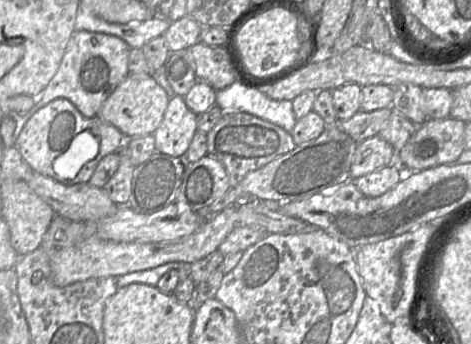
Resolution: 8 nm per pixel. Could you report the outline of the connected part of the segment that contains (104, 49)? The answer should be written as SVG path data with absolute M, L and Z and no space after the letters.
M74 31L58 70L30 108L30 116L58 98L69 100L86 118L97 116L104 101L129 75L129 52L130 47L116 36L89 31Z

